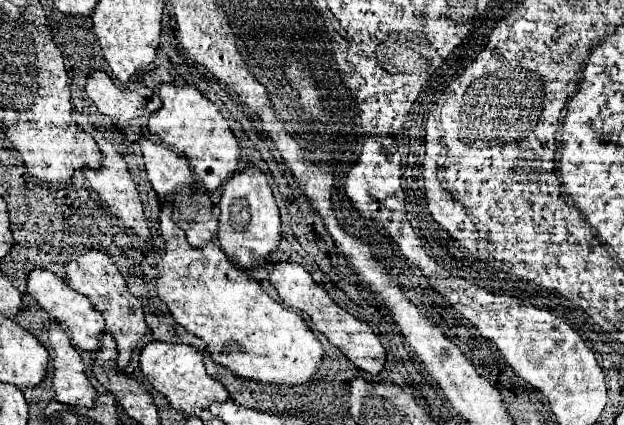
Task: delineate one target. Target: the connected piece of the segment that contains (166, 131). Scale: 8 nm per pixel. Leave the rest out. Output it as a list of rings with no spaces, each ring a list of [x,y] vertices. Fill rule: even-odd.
[[[161,84],[157,90],[163,106],[159,108],[159,112],[153,112],[149,116],[147,130],[153,138],[177,152],[177,156],[183,156],[191,162],[191,168],[197,174],[197,182],[203,188],[216,189],[224,185],[237,170],[245,168],[245,162],[241,162],[241,148],[237,136],[233,136],[229,122],[221,116],[219,108],[209,98],[205,98],[193,86]]]

